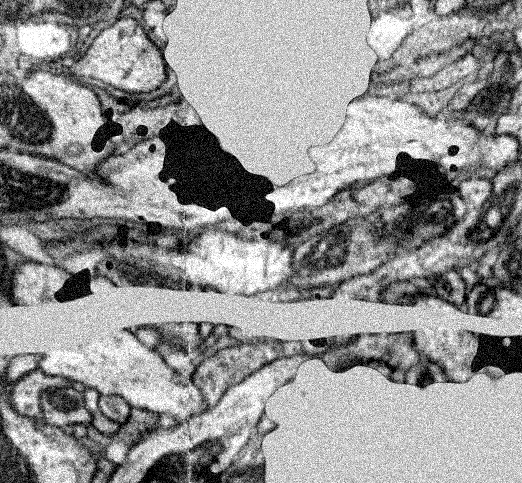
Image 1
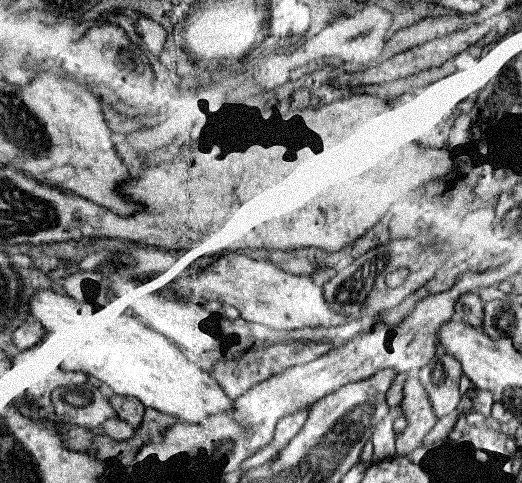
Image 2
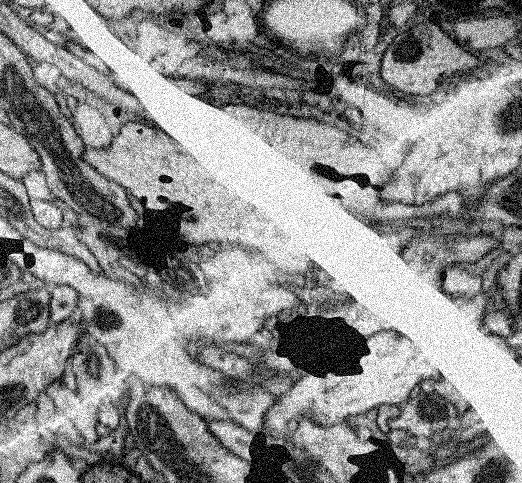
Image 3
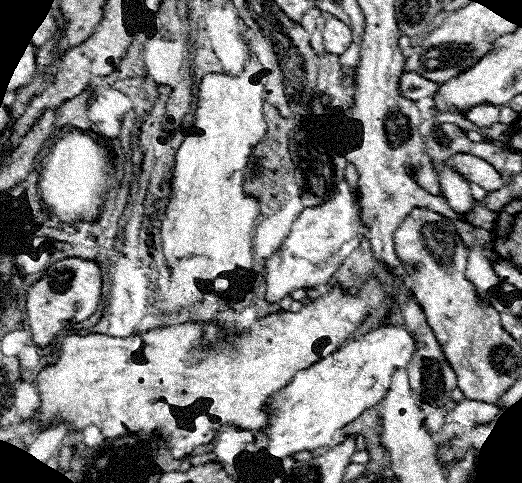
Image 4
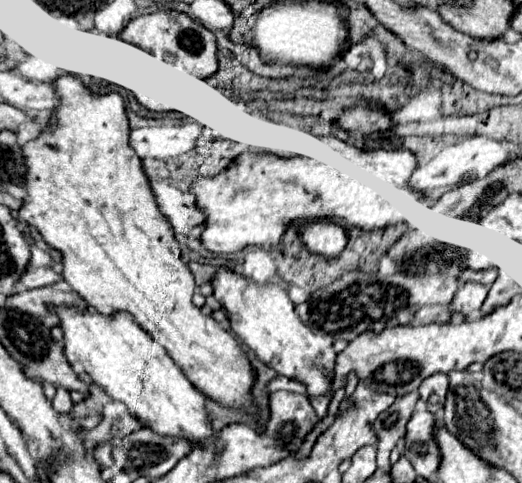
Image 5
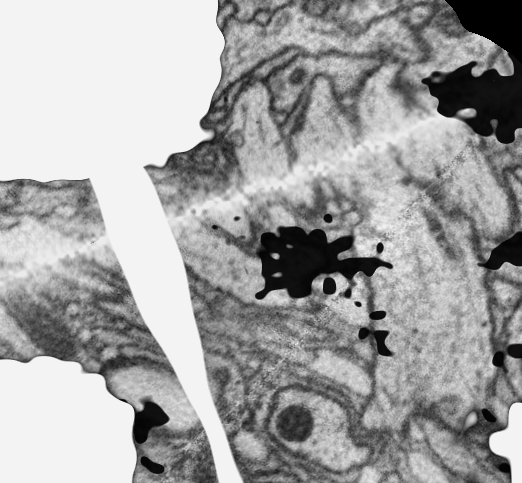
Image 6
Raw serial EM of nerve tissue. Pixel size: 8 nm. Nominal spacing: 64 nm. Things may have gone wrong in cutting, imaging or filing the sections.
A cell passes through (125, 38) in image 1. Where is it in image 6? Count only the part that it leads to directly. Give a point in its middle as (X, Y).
(312, 424)

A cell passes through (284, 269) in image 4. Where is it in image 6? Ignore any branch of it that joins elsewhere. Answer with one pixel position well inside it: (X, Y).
(262, 156)

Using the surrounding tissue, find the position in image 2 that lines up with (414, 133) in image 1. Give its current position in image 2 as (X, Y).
(419, 159)

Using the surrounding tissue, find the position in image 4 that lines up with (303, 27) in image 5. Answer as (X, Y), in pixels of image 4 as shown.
(78, 175)

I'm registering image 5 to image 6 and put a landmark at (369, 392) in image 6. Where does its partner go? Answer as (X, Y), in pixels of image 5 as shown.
(122, 137)

